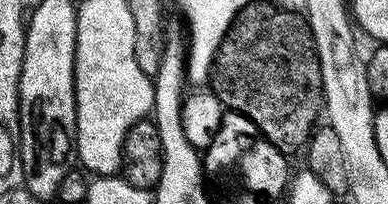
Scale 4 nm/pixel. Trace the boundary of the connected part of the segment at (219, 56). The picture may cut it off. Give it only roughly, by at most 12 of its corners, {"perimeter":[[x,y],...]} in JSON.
{"perimeter":[[302,17],[292,38],[216,49],[210,93],[280,155],[304,149],[324,109]]}

